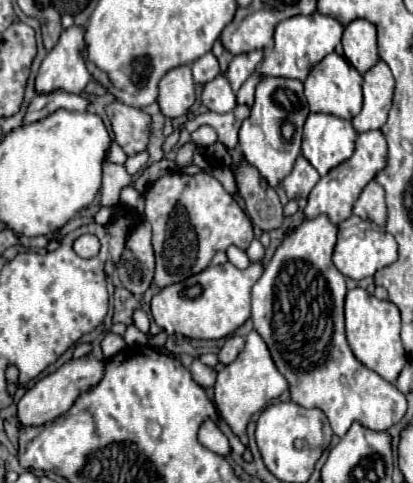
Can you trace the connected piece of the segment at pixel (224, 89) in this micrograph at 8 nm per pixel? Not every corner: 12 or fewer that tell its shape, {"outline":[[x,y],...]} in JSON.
{"outline":[[224,74],[202,90],[202,104],[212,112],[230,112],[236,94]]}

